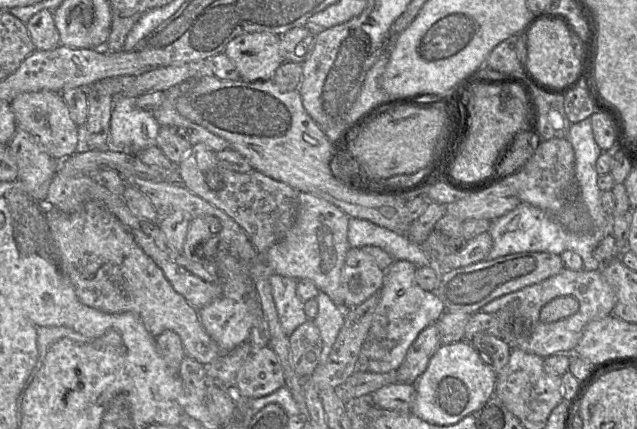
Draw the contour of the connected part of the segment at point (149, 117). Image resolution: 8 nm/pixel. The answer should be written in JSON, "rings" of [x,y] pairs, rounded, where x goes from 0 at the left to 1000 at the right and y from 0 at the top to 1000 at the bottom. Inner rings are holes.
{"rings":[[[201,224],[181,231],[171,340],[214,366],[223,350],[246,338],[251,294],[240,261],[217,252],[212,231]]]}

